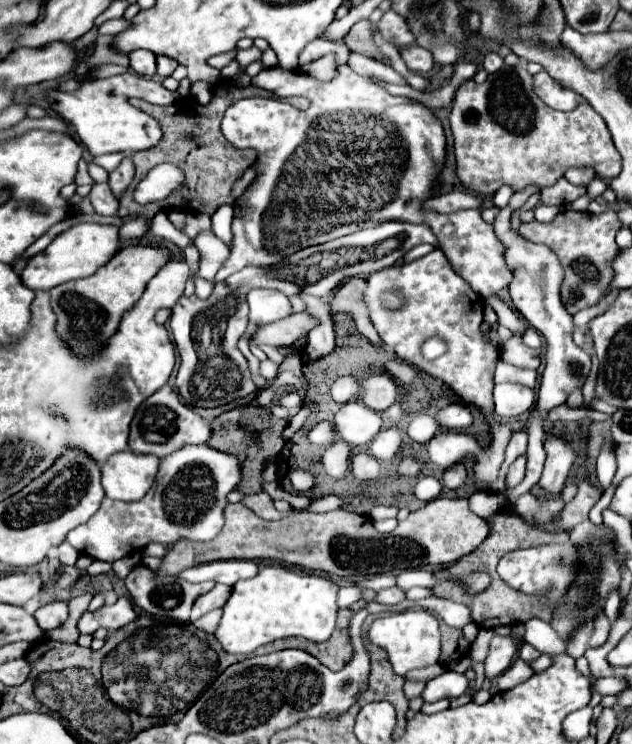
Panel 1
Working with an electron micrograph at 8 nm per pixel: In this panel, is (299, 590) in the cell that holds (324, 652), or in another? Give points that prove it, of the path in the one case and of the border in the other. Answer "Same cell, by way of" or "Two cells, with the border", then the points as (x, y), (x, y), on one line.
Two cells, with the border (256, 653), (260, 646), (289, 637), (304, 637), (309, 641), (317, 643), (327, 641), (335, 630), (336, 622), (338, 621), (338, 610)

